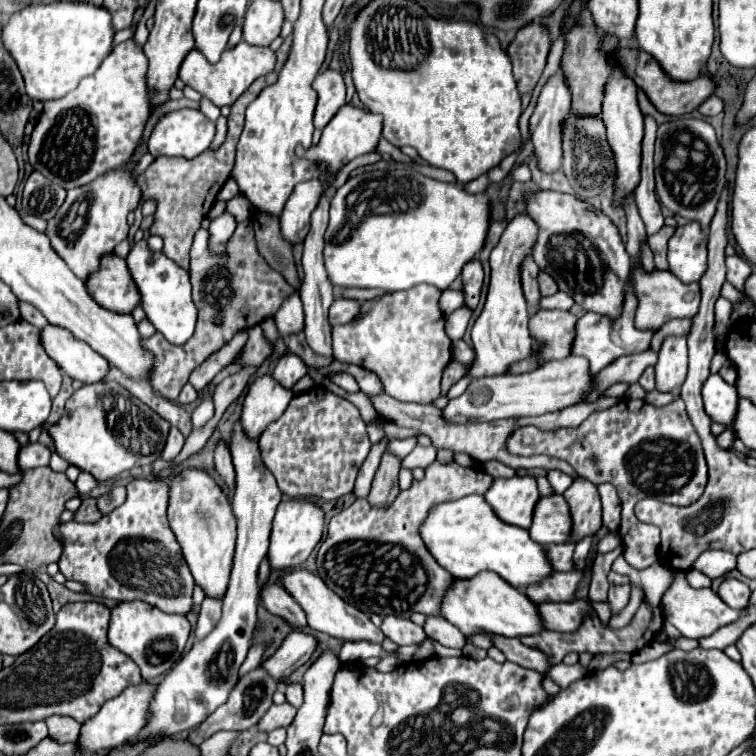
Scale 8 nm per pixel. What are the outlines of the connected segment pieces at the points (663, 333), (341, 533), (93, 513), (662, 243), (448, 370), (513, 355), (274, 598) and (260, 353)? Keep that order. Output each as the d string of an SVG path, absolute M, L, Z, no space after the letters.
M672 319L661 326L653 336L650 348L659 351L662 342L668 336L687 335L690 331L692 319Z
M434 462L426 468L426 476L420 482L414 480L408 490L402 490L388 508L372 508L368 500L356 500L330 520L328 538L316 558L318 576L342 600L366 614L410 618L412 612L422 612L436 616L444 594L456 578L432 558L420 536L420 526L434 506L470 494L486 494L492 482L494 478L480 468L464 468L456 462Z
M86 498L82 500L80 510L76 512L76 520L78 522L96 522L98 518L102 518L102 512L96 506L96 498Z
M662 226L660 232L656 232L654 236L648 236L648 244L654 252L654 262L656 262L656 268L664 268L668 270L668 262L666 262L666 244L670 240L670 236L674 234L674 228L672 226Z
M452 360L452 364L448 364L448 366L444 368L444 372L442 372L442 394L446 394L448 388L450 388L454 382L458 382L464 374L466 374L466 368L464 368L460 362L454 362L454 360Z
M518 214L506 226L498 246L490 254L492 280L490 280L484 310L472 326L472 342L474 342L474 350L476 350L476 358L474 358L474 364L470 370L472 378L508 374L508 370L514 362L520 362L520 360L526 360L532 356L534 344L532 344L532 336L528 332L528 310L526 310L526 300L522 294L520 272L518 272L522 258L526 254L530 254L530 250L532 250L532 240L536 240L536 224L532 224L532 220L528 220L528 216Z
M266 584L262 590L262 602L266 610L296 628L306 628L306 614L300 604L278 584Z
M250 328L248 330L248 342L244 344L244 348L236 354L234 364L238 366L260 366L272 352L272 344L264 340L262 336L262 328Z

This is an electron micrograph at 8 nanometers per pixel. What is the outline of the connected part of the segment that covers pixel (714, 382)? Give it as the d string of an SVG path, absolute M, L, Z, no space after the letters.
M712 374L702 388L702 398L706 406L706 414L712 418L712 422L718 422L732 430L736 408L738 408L738 392L736 386L724 382L718 374Z

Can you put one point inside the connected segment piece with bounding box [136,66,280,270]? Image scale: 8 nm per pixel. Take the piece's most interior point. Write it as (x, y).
(184, 189)

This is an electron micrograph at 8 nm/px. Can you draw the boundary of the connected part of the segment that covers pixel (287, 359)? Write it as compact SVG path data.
M286 354L286 356L282 356L280 358L280 362L278 362L278 366L274 368L274 372L272 372L272 376L284 386L284 388L292 388L302 376L306 376L308 374L308 366L306 366L306 362L300 358L300 356L296 356L296 354Z

